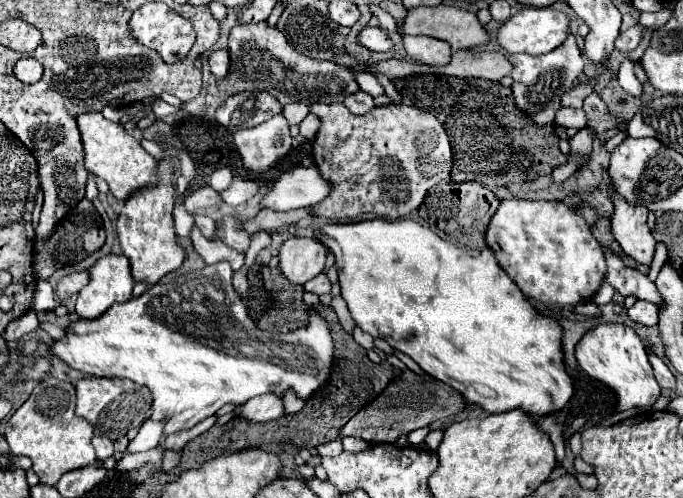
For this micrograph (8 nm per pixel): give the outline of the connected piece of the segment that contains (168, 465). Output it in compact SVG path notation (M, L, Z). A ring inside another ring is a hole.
M166 449L166 453L164 453L164 461L162 461L162 469L164 469L164 471L170 471L172 467L176 467L176 465L178 465L180 457L182 457L182 453L180 453L180 451Z

